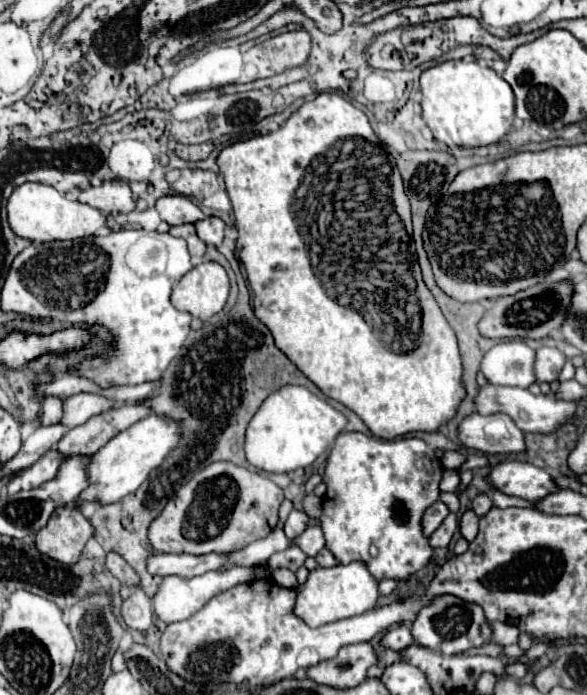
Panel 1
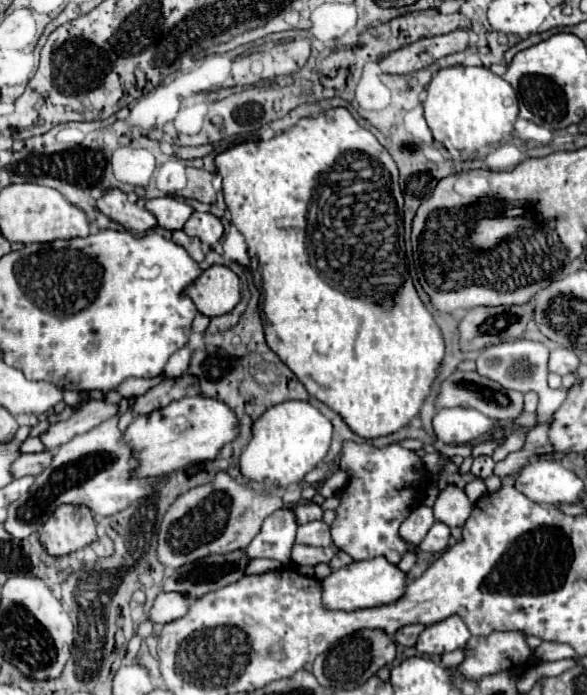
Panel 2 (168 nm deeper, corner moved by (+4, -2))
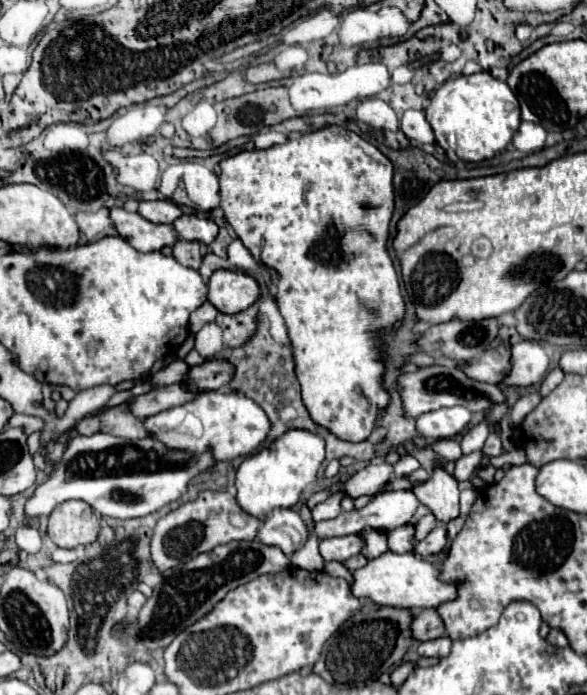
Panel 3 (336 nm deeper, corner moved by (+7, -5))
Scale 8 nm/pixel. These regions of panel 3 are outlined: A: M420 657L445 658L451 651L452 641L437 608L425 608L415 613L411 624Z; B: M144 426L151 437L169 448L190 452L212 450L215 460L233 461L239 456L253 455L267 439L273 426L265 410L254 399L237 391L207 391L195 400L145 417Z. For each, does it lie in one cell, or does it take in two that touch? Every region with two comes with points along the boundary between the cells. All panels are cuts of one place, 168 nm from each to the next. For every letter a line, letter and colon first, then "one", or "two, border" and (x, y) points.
A: two, border (446, 636), (442, 635), (417, 643)
B: one

